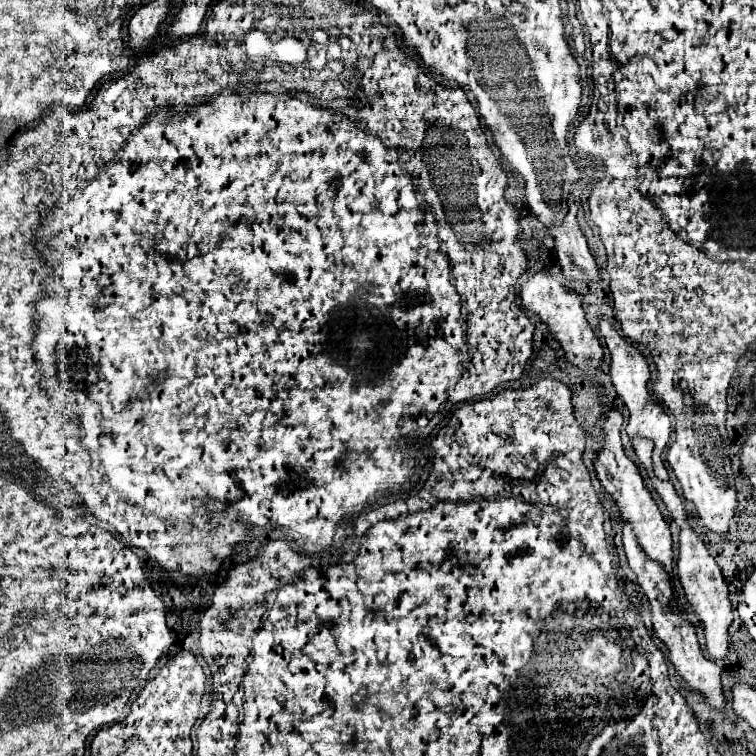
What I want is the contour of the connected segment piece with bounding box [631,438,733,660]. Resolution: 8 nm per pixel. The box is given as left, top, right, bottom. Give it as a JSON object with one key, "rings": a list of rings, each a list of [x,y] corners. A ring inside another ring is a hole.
{"rings":[[[637,438],[631,442],[633,448],[635,448],[635,454],[639,458],[639,462],[645,466],[651,482],[653,482],[653,488],[655,492],[661,496],[661,500],[665,502],[667,510],[671,512],[673,520],[677,522],[677,526],[681,528],[681,536],[679,536],[679,562],[677,562],[677,574],[679,574],[679,580],[681,580],[681,586],[685,590],[685,596],[689,600],[689,604],[693,606],[693,610],[697,612],[699,620],[703,622],[705,626],[705,638],[707,638],[707,652],[711,656],[711,660],[725,660],[727,658],[727,652],[729,652],[729,626],[733,622],[733,608],[731,608],[731,602],[729,602],[729,592],[727,592],[727,584],[725,584],[725,578],[721,574],[721,568],[717,566],[715,558],[709,554],[707,546],[699,540],[699,536],[689,528],[689,520],[687,520],[687,512],[685,512],[685,506],[683,506],[683,500],[677,496],[675,488],[671,482],[663,482],[659,478],[653,478],[653,466],[651,466],[651,450],[653,450],[653,444],[649,440],[643,440],[643,438]]]}

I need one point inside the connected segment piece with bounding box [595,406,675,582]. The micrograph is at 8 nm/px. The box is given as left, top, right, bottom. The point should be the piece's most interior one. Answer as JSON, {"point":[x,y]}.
{"point":[618,475]}

